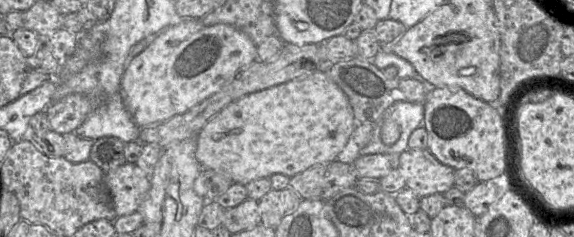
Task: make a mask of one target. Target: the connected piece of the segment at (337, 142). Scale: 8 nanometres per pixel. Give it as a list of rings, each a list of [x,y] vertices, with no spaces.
[[[322,68],[253,92],[225,106],[196,136],[196,158],[203,169],[221,174],[233,183],[246,185],[273,174],[283,174],[290,178],[314,165],[336,160],[346,148],[356,124],[347,96]]]

